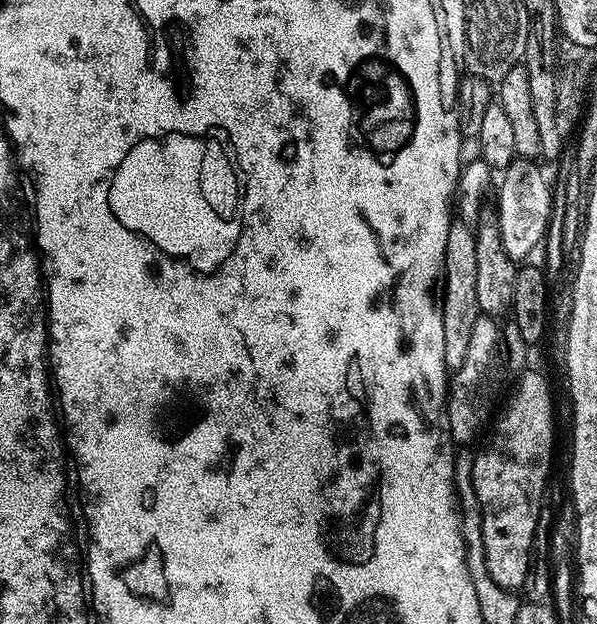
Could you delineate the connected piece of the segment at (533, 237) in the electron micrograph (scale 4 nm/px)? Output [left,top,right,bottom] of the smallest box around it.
[495,159,553,263]

